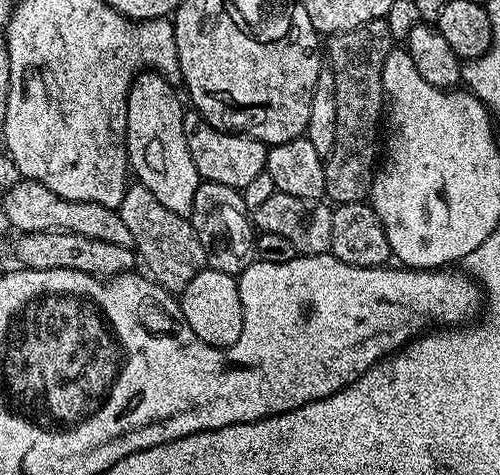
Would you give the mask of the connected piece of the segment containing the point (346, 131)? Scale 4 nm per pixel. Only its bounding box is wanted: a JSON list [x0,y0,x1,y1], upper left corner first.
[324,18,396,205]

